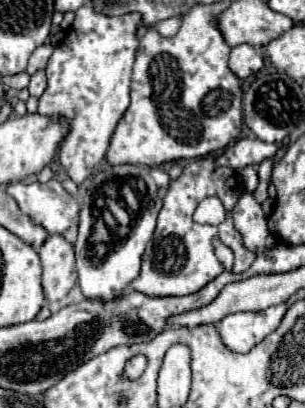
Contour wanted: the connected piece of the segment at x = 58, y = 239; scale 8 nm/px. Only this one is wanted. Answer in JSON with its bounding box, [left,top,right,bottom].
[38,235,78,301]

